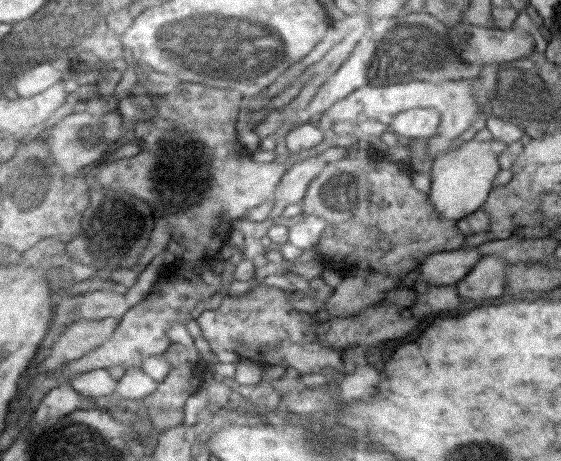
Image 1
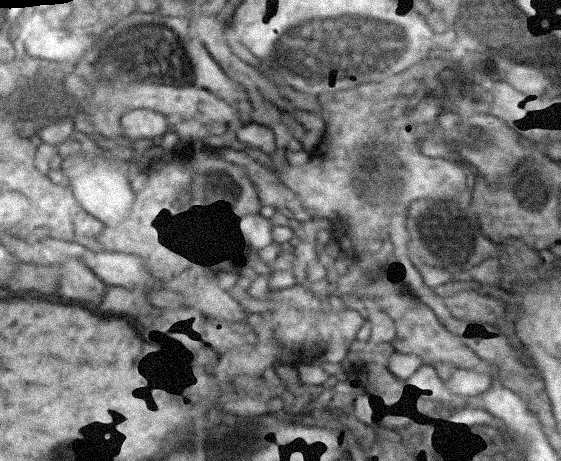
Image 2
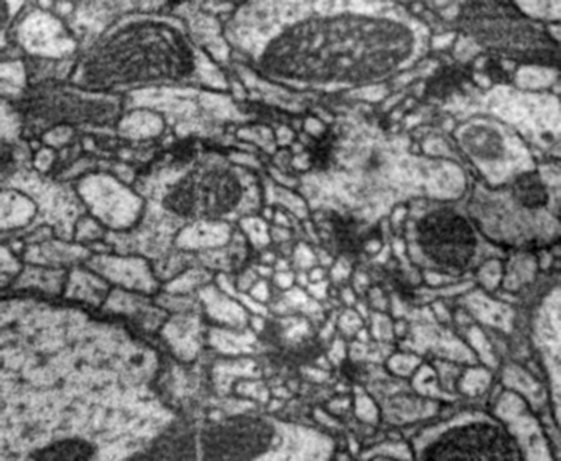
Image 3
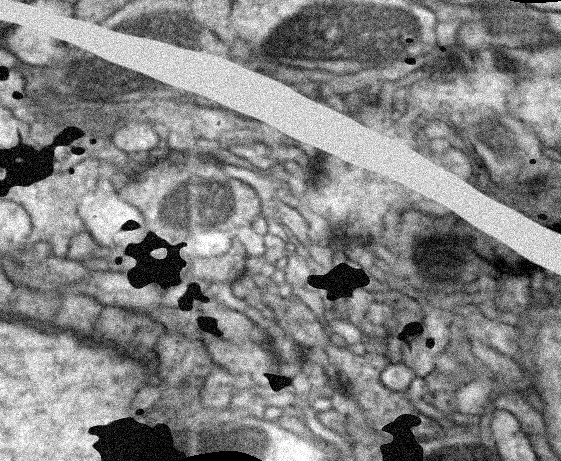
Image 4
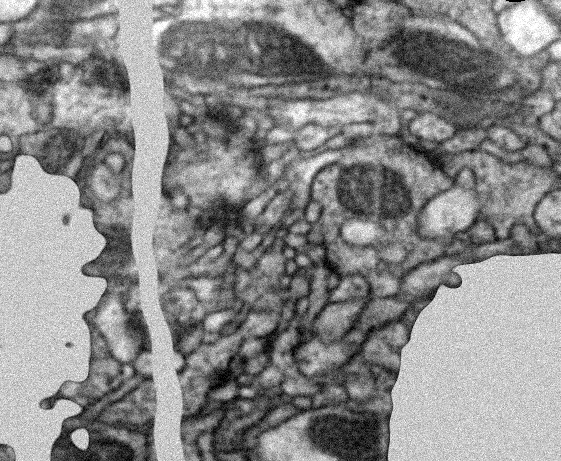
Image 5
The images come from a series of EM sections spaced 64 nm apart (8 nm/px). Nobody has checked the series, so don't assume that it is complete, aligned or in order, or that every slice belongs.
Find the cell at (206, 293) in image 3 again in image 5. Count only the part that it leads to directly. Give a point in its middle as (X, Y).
(334, 321)

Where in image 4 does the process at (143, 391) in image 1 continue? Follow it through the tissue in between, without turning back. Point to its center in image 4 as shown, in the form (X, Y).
(417, 391)

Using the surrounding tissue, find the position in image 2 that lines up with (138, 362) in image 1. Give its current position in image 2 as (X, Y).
(422, 362)

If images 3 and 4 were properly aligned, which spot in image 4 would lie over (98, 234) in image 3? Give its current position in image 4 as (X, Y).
(91, 249)

